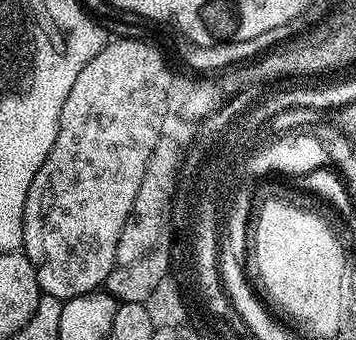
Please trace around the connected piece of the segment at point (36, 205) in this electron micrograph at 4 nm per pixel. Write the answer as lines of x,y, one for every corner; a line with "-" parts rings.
139,38
108,42
101,54
77,74
77,82
73,82
65,106
61,106
57,138
25,198
22,251
35,267
40,293
58,300
72,300
102,289
117,268
117,242
133,210
146,164
157,146
166,90
173,72
167,69
166,58
153,45
142,42

